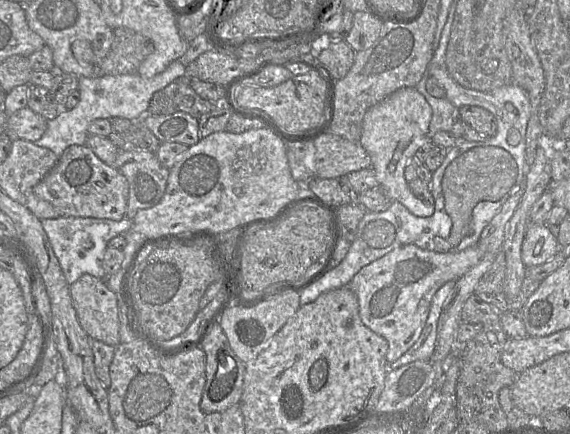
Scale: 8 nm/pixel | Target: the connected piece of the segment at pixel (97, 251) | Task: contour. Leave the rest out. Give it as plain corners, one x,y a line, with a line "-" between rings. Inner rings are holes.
58,217
43,219
41,225
47,234
53,252
69,285
75,283
82,275
89,274
98,279
106,279
101,260
108,242
116,236
124,235
132,228
132,221
124,217
120,221
81,217

